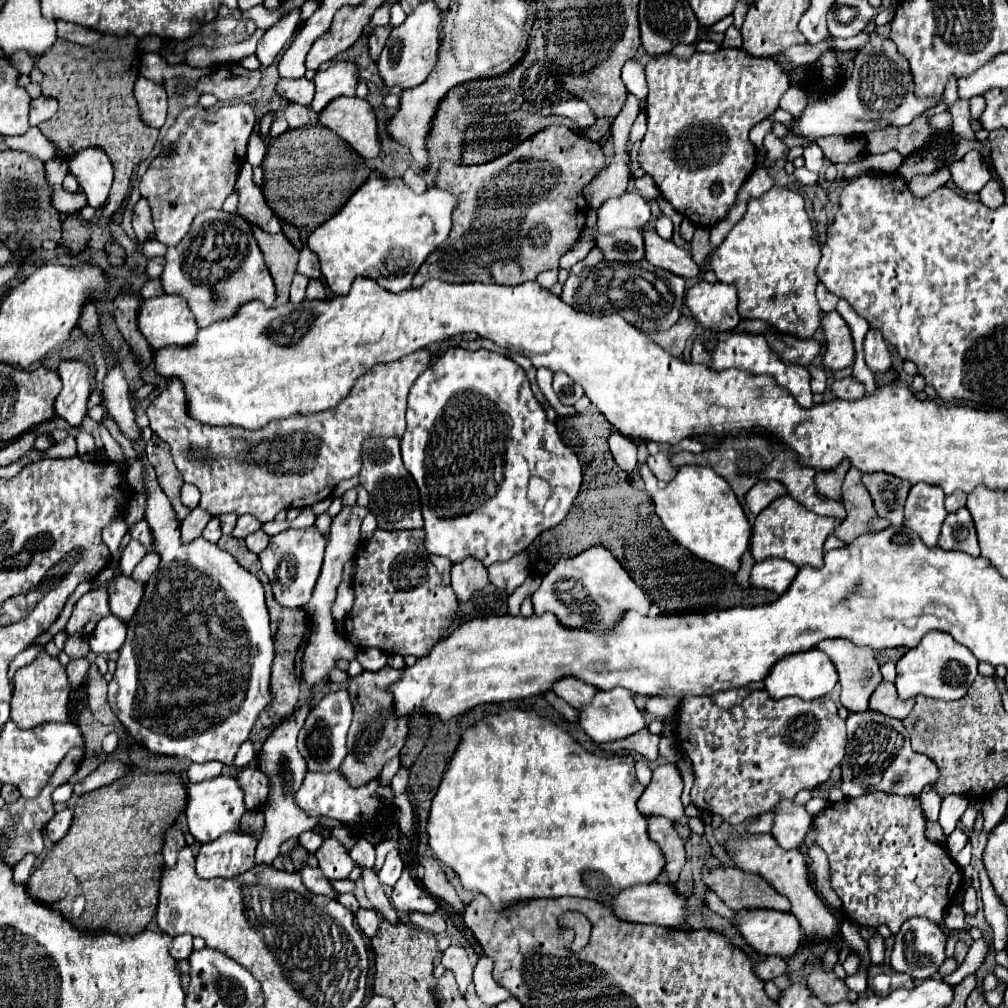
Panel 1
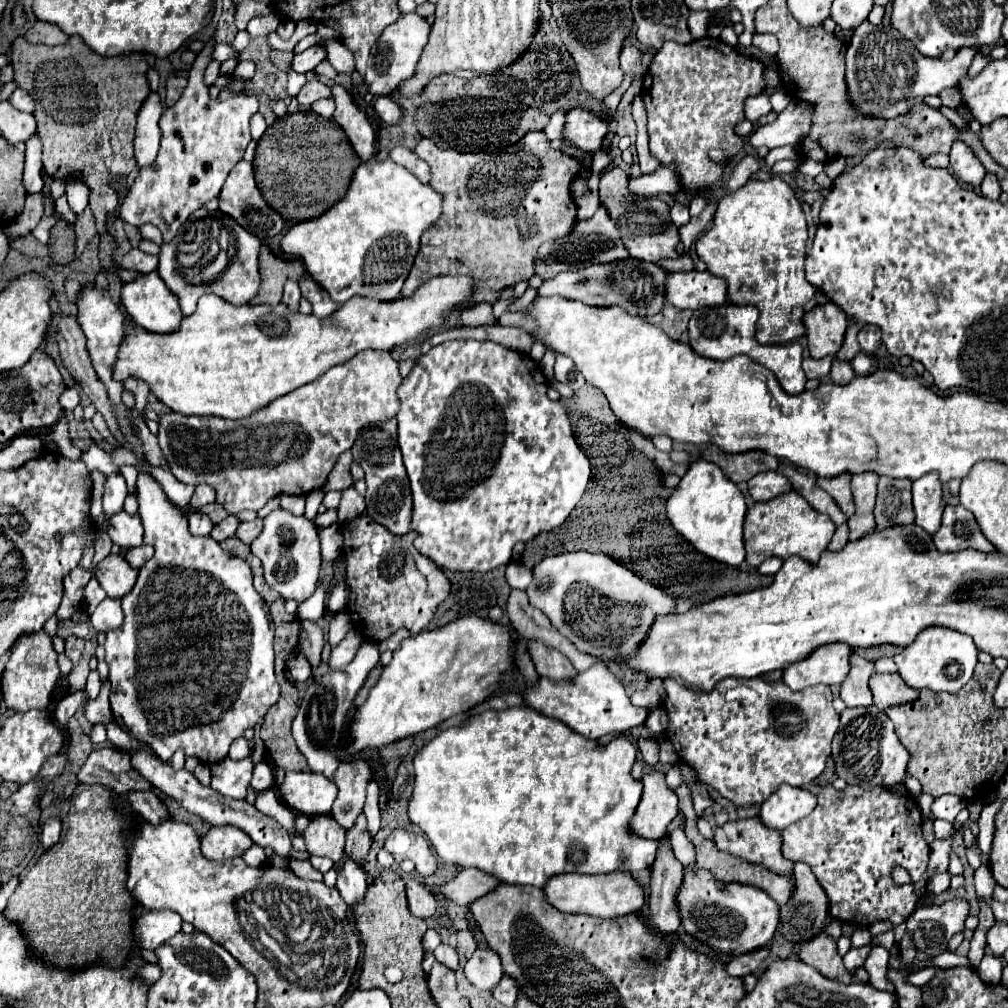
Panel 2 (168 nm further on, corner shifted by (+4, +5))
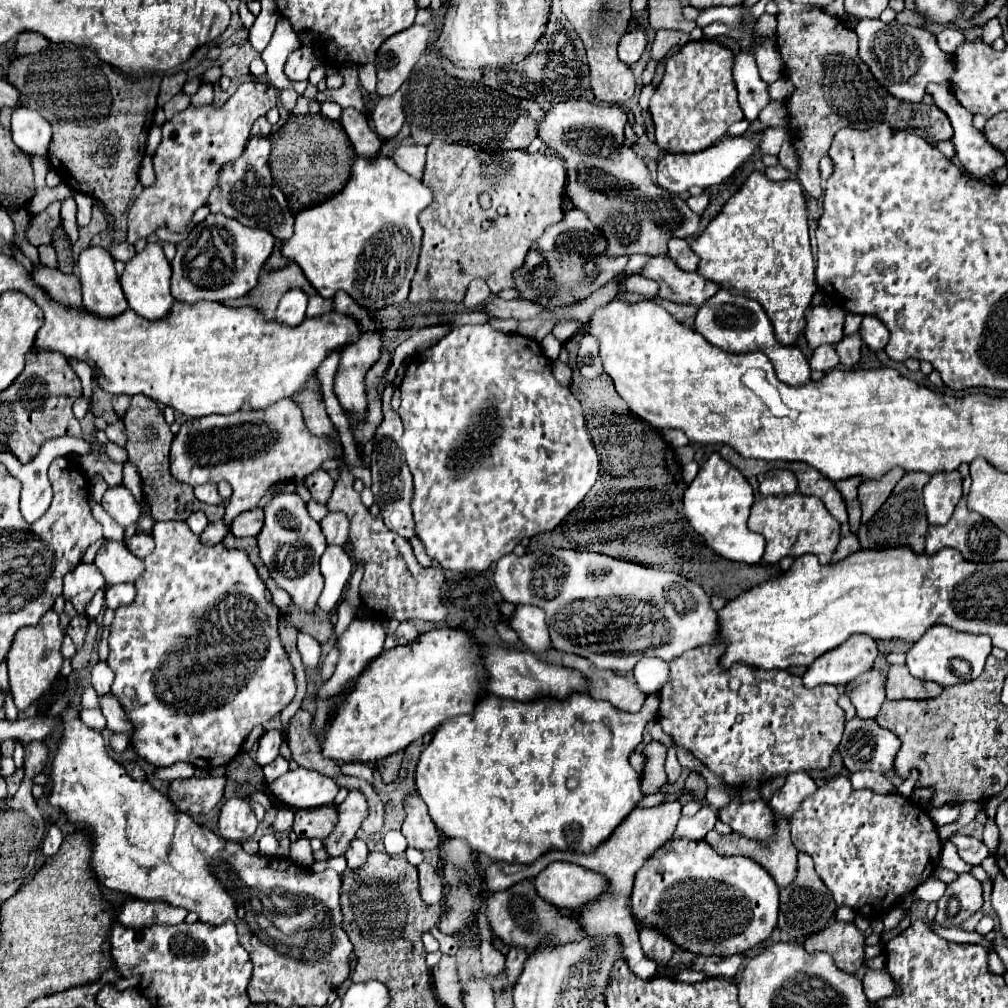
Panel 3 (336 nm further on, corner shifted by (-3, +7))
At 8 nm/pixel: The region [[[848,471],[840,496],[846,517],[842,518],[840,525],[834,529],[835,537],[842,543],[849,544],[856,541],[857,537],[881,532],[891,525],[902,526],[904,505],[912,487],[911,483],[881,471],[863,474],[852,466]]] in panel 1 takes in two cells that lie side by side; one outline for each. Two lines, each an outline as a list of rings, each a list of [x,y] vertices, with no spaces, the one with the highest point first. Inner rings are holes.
[[[852,466],[848,471],[840,496],[846,517],[842,518],[840,525],[834,529],[835,537],[844,544],[852,543],[857,537],[865,534],[881,532],[891,526],[890,521],[877,516],[871,495],[862,485],[863,473]]]
[[[881,471],[864,473],[861,481],[871,495],[877,516],[890,521],[894,527],[902,526],[911,483]]]

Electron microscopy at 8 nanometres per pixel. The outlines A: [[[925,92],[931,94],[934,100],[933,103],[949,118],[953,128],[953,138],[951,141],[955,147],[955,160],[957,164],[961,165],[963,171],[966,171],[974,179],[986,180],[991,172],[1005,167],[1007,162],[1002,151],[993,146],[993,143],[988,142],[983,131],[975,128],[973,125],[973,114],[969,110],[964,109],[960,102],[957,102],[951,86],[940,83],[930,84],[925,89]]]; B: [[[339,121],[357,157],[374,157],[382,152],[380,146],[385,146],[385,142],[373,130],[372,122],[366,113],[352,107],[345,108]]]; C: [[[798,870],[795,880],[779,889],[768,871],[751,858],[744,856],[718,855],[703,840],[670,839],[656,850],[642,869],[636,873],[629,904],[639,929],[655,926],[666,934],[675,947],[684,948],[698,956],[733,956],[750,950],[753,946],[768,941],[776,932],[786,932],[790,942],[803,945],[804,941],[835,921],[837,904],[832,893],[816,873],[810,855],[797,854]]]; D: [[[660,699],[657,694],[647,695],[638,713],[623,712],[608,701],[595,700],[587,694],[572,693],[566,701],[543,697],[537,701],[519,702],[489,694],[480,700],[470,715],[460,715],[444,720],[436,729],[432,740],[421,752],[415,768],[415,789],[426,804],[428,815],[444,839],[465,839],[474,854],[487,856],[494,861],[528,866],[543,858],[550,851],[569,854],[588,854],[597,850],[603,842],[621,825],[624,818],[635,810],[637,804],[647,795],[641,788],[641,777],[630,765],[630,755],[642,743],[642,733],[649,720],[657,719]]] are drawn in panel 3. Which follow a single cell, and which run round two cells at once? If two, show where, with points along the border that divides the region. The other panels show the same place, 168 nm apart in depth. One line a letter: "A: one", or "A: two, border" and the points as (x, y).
A: one
B: one
C: two, border (779, 889), (778, 909), (777, 929)
D: one

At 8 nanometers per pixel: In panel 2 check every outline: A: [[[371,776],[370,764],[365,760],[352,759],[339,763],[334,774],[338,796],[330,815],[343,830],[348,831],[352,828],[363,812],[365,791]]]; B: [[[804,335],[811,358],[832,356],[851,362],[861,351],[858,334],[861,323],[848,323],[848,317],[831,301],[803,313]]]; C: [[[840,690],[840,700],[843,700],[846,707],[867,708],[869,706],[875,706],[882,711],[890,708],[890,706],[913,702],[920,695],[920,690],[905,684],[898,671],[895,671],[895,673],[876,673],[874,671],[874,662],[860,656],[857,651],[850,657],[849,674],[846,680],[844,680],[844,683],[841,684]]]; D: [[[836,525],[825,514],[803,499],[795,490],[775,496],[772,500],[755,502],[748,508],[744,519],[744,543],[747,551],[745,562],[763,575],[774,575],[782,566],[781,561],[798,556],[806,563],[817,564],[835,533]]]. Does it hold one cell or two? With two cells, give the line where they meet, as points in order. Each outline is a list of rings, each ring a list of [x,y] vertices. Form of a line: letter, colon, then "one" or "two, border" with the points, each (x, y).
A: one
B: two, border (848, 323), (842, 343), (834, 356)
C: two, border (874, 671), (867, 683), (874, 705)
D: two, border (781, 560), (775, 556), (768, 557), (757, 569)

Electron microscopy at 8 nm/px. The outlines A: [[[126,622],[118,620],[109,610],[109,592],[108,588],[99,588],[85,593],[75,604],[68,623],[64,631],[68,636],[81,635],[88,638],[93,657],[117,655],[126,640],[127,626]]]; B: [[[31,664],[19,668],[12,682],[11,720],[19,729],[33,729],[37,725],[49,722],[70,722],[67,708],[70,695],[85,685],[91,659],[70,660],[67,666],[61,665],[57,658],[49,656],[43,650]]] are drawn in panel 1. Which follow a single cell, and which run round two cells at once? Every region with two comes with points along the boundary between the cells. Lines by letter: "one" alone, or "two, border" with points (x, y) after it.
A: two, border (111, 615), (101, 619), (88, 637)
B: two, border (66, 666), (67, 682), (73, 691)

